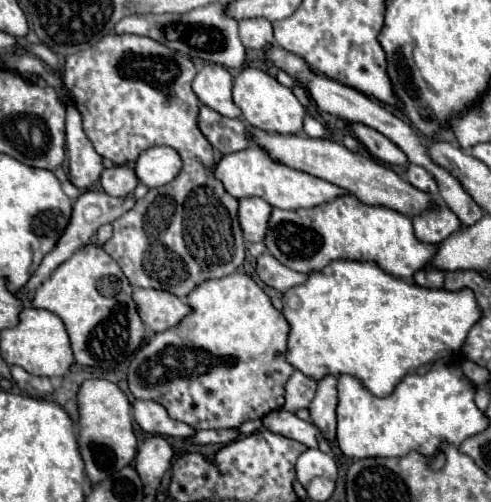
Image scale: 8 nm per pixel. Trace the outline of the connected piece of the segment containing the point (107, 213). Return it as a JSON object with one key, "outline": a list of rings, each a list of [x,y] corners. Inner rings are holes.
{"outline":[[[85,191],[79,199],[75,199],[73,215],[71,215],[71,221],[69,221],[69,225],[67,225],[63,237],[59,239],[57,247],[55,247],[51,253],[45,255],[45,259],[43,259],[41,265],[39,265],[39,269],[37,269],[35,275],[29,279],[29,283],[19,291],[19,295],[27,293],[29,289],[39,287],[39,285],[41,285],[41,283],[43,283],[43,281],[53,273],[55,267],[59,267],[63,261],[67,261],[67,259],[69,259],[77,249],[89,245],[91,239],[93,239],[93,235],[97,233],[97,229],[99,229],[101,225],[113,223],[117,217],[121,217],[125,211],[129,211],[129,209],[133,207],[133,203],[135,203],[133,197],[109,197],[105,191]]]}

